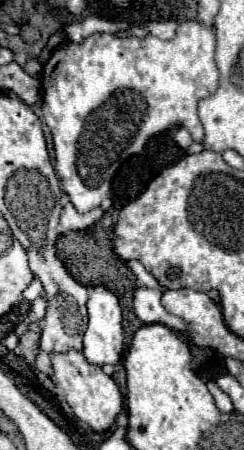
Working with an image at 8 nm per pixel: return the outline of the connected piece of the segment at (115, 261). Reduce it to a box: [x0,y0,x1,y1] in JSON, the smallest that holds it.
[57,214,141,346]

